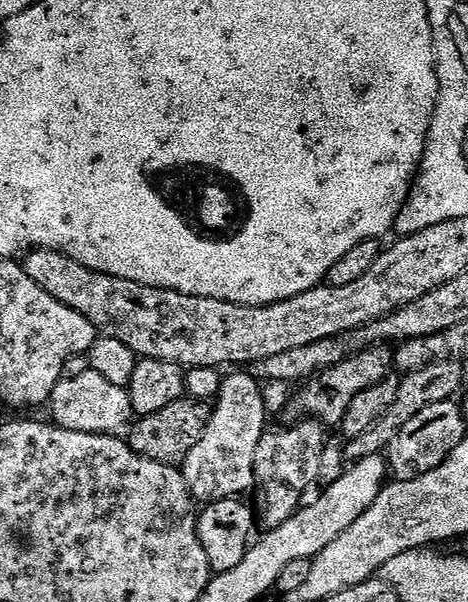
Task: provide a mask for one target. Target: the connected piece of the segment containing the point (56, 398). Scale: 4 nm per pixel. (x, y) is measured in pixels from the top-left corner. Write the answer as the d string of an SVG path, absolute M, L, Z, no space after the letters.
M91 368L82 372L82 376L61 378L58 385L52 389L51 406L51 421L55 425L60 426L63 430L73 430L83 434L120 432L120 429L124 425L127 427L134 418L127 389L118 384L110 384L110 380L106 380L106 376L94 372Z

